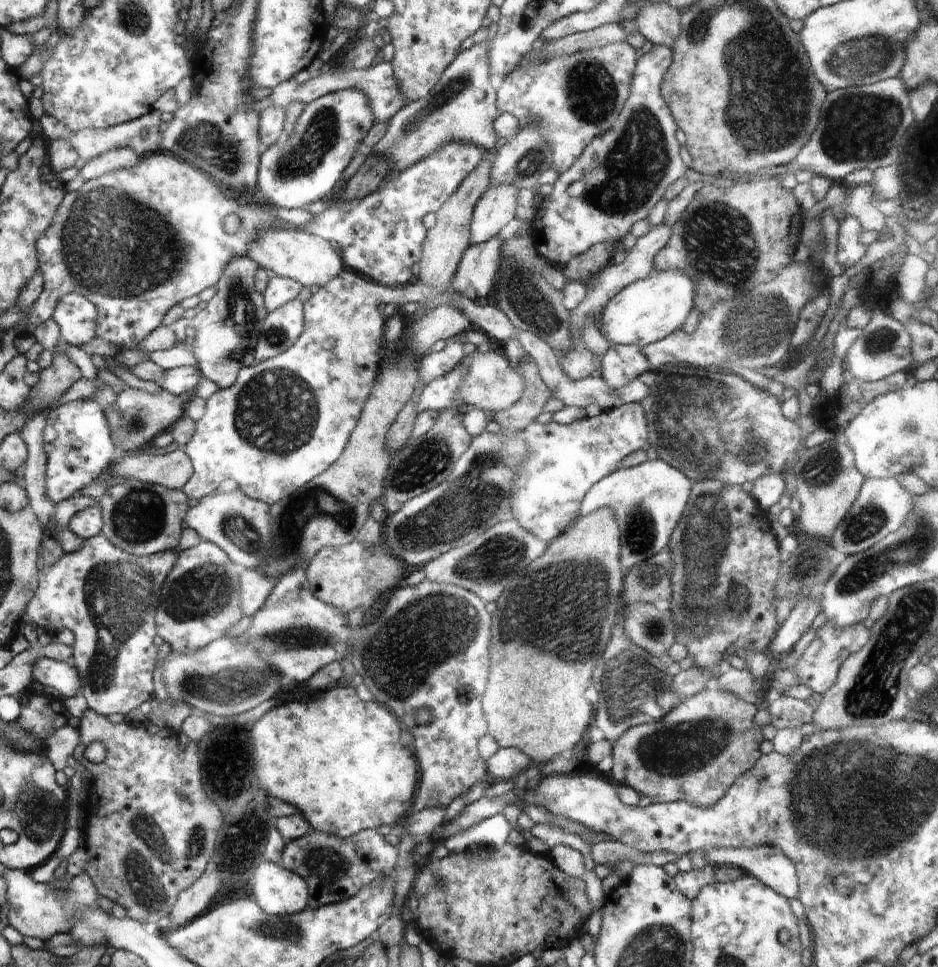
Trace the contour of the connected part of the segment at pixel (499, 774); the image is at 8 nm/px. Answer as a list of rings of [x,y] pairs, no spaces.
[[[500,748],[494,756],[485,762],[488,773],[502,781],[516,779],[518,774],[526,772],[533,761],[518,748]]]

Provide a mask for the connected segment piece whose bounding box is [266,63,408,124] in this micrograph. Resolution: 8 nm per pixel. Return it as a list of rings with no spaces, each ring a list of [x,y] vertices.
[[[374,63],[371,67],[348,69],[347,71],[336,69],[332,73],[321,73],[317,78],[310,78],[307,82],[304,82],[304,84],[298,84],[294,79],[289,79],[272,90],[272,94],[270,94],[266,103],[270,103],[274,106],[282,106],[284,110],[288,108],[290,102],[300,102],[300,104],[308,106],[310,102],[314,102],[314,100],[318,100],[318,98],[330,94],[330,92],[346,90],[346,88],[360,90],[366,98],[368,98],[375,124],[388,122],[388,120],[394,117],[394,114],[397,114],[401,108],[404,108],[404,106],[408,104],[408,102],[404,104],[404,98],[401,97],[397,90],[397,83],[393,80],[393,71],[389,63]]]

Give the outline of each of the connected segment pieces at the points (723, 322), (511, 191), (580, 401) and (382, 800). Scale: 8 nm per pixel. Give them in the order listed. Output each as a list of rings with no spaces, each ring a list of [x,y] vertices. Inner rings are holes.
[[[809,260],[805,263],[792,261],[774,280],[756,284],[750,292],[740,292],[740,296],[716,302],[716,306],[700,318],[692,334],[686,334],[680,327],[667,338],[644,346],[644,356],[651,370],[655,373],[670,365],[689,365],[741,374],[742,370],[776,365],[789,352],[800,310],[812,298],[816,288],[815,269],[816,265]]]
[[[510,184],[491,185],[474,206],[470,224],[470,243],[486,243],[515,218],[518,190]]]
[[[342,270],[332,278],[326,286],[322,286],[316,294],[303,303],[303,328],[300,337],[276,357],[266,361],[258,361],[252,366],[240,368],[236,381],[229,387],[212,394],[204,404],[202,418],[195,422],[192,439],[185,446],[185,452],[190,458],[193,474],[183,487],[183,492],[191,502],[198,502],[206,496],[219,490],[224,480],[234,480],[237,488],[248,498],[264,502],[269,507],[276,505],[282,498],[294,494],[304,484],[312,481],[318,474],[324,473],[344,452],[354,430],[362,408],[372,392],[376,382],[380,364],[383,358],[383,344],[387,318],[378,310],[384,301],[399,301],[412,298],[416,302],[440,308],[456,308],[466,316],[472,328],[488,335],[490,340],[502,344],[510,338],[516,338],[523,349],[538,366],[540,378],[552,390],[552,397],[560,400],[564,406],[586,408],[590,404],[598,404],[602,411],[620,407],[625,403],[640,404],[650,390],[639,379],[628,382],[626,386],[612,390],[608,382],[601,376],[573,379],[570,372],[560,366],[555,352],[540,336],[532,332],[516,329],[512,322],[498,307],[477,304],[476,301],[453,293],[448,290],[438,292],[430,286],[425,286],[415,279],[405,285],[384,286],[372,280],[366,280],[352,270]]]
[[[333,686],[324,690],[320,694],[315,694],[307,702],[296,700],[296,702],[288,702],[286,704],[279,703],[278,706],[266,706],[264,716],[256,722],[254,730],[252,730],[252,742],[254,742],[254,750],[256,750],[256,774],[264,786],[264,778],[266,778],[266,790],[270,796],[277,800],[292,804],[296,810],[300,810],[312,830],[321,832],[322,834],[336,834],[336,836],[352,837],[354,834],[365,829],[377,829],[379,826],[394,826],[406,819],[412,812],[414,799],[418,787],[418,763],[416,762],[414,751],[411,747],[405,747],[401,741],[400,721],[395,715],[375,701],[363,702],[354,692],[354,688],[339,688]]]

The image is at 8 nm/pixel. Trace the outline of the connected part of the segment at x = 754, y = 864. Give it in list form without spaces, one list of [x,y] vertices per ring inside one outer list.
[[[769,845],[754,848],[708,848],[704,854],[706,862],[713,866],[730,865],[742,870],[745,874],[760,880],[774,892],[784,898],[797,899],[799,894],[799,883],[797,869],[793,863],[778,849]]]

